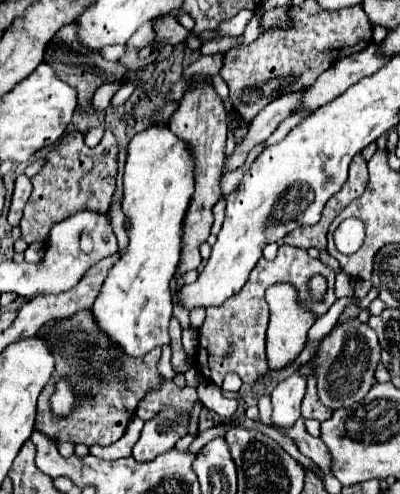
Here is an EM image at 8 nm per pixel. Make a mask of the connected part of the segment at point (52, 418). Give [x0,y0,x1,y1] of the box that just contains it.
[35,310,163,446]

